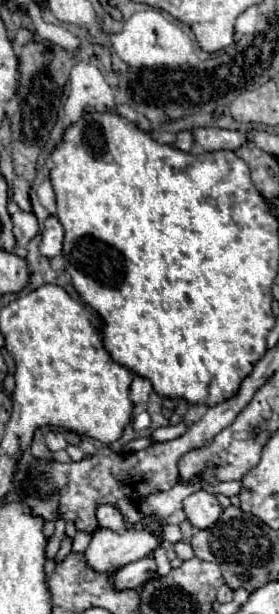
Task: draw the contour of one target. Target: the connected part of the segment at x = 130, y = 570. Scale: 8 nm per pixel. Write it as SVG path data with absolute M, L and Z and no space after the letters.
M141 558L137 562L131 562L123 568L117 568L111 572L111 586L115 590L135 590L143 586L151 576L155 576L157 564L153 558Z

